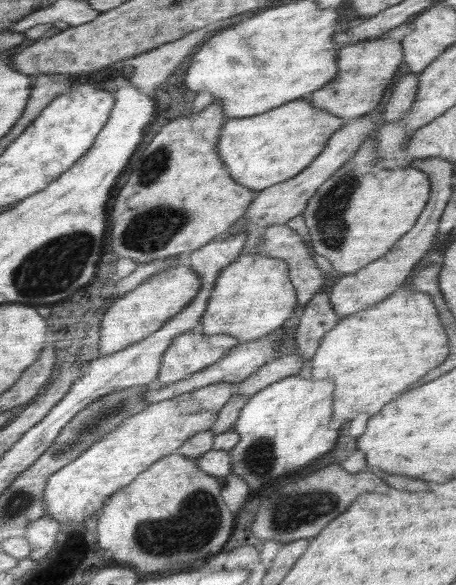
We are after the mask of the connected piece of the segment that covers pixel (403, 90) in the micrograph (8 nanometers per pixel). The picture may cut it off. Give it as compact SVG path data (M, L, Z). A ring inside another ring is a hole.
M408 73L402 76L393 86L393 93L383 112L383 124L398 122L408 110L412 108L412 103L417 98L419 87L419 75Z

